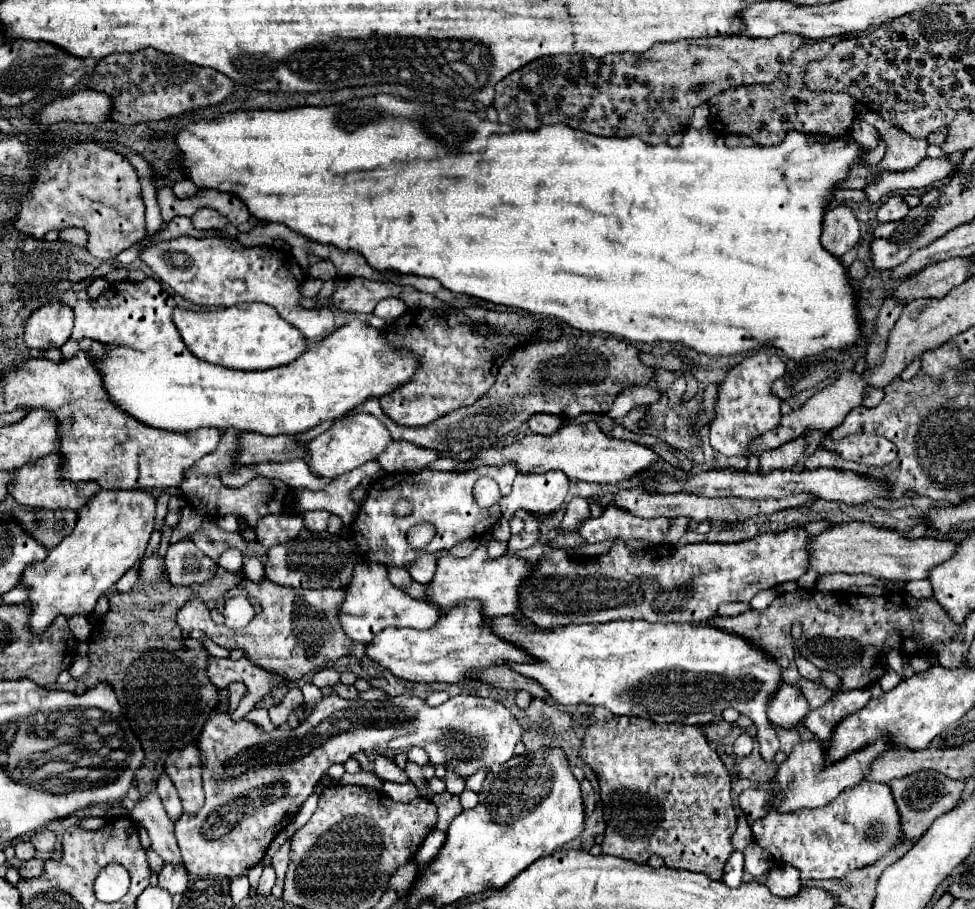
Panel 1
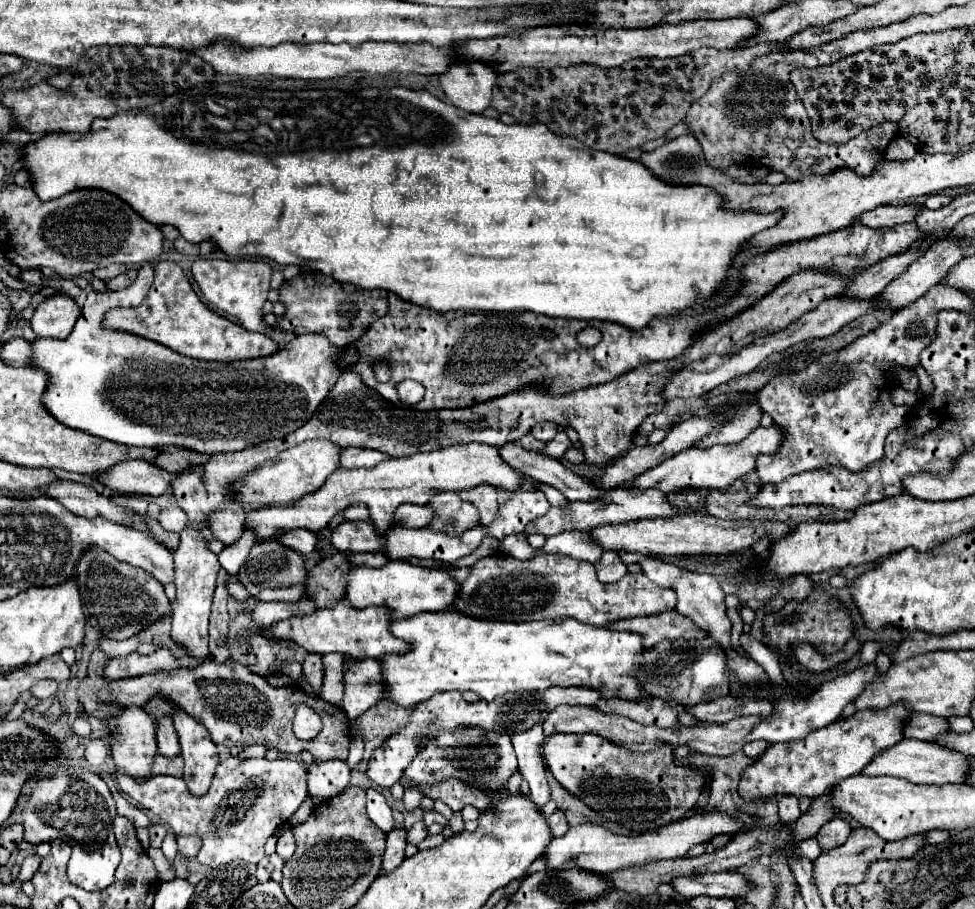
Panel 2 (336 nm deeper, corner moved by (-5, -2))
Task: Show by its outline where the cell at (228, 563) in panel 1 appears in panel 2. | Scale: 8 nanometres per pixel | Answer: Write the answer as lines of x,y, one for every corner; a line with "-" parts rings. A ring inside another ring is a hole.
245,532
239,542
235,542
233,546
225,546
225,550
219,554
219,562
227,570
227,574
231,574
231,576
239,574
245,558
249,556
249,550
253,548
255,542
257,542
257,534

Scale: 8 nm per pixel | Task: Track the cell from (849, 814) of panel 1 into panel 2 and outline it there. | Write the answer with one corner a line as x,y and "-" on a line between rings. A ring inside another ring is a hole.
833,818
825,826
821,826
821,830
815,838
817,838
821,850
833,850
837,846
843,846
847,842
849,834
851,834
849,822
841,820
841,818

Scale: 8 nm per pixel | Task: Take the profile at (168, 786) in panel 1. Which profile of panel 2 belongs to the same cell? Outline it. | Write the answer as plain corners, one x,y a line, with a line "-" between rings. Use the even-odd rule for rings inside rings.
163,718
157,724
157,746
159,746
159,754
165,758
175,758
179,754
179,740
171,718

